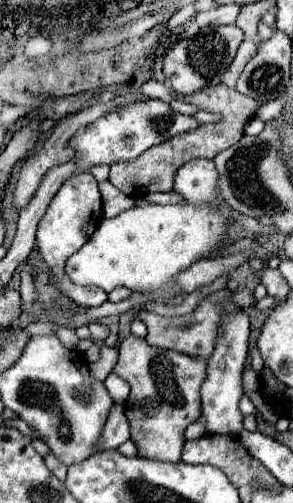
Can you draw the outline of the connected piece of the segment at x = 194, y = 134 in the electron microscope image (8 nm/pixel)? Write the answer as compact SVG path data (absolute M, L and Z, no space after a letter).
M224 83L220 85L210 85L190 97L182 97L188 103L198 105L200 109L208 109L214 113L222 115L220 123L210 123L210 125L200 125L198 129L190 131L190 133L182 133L178 137L172 137L168 141L164 141L158 147L150 147L146 153L142 153L138 159L134 161L126 161L126 163L116 163L110 167L110 183L120 189L122 193L138 199L138 197L146 197L148 193L156 193L156 191L172 191L174 185L174 173L178 171L178 167L182 167L184 163L196 159L196 157L204 157L204 159L214 159L218 153L222 153L224 149L232 147L240 137L242 137L242 127L248 119L254 117L254 111L258 109L260 101L246 97L242 93L238 93L232 87L226 87Z

